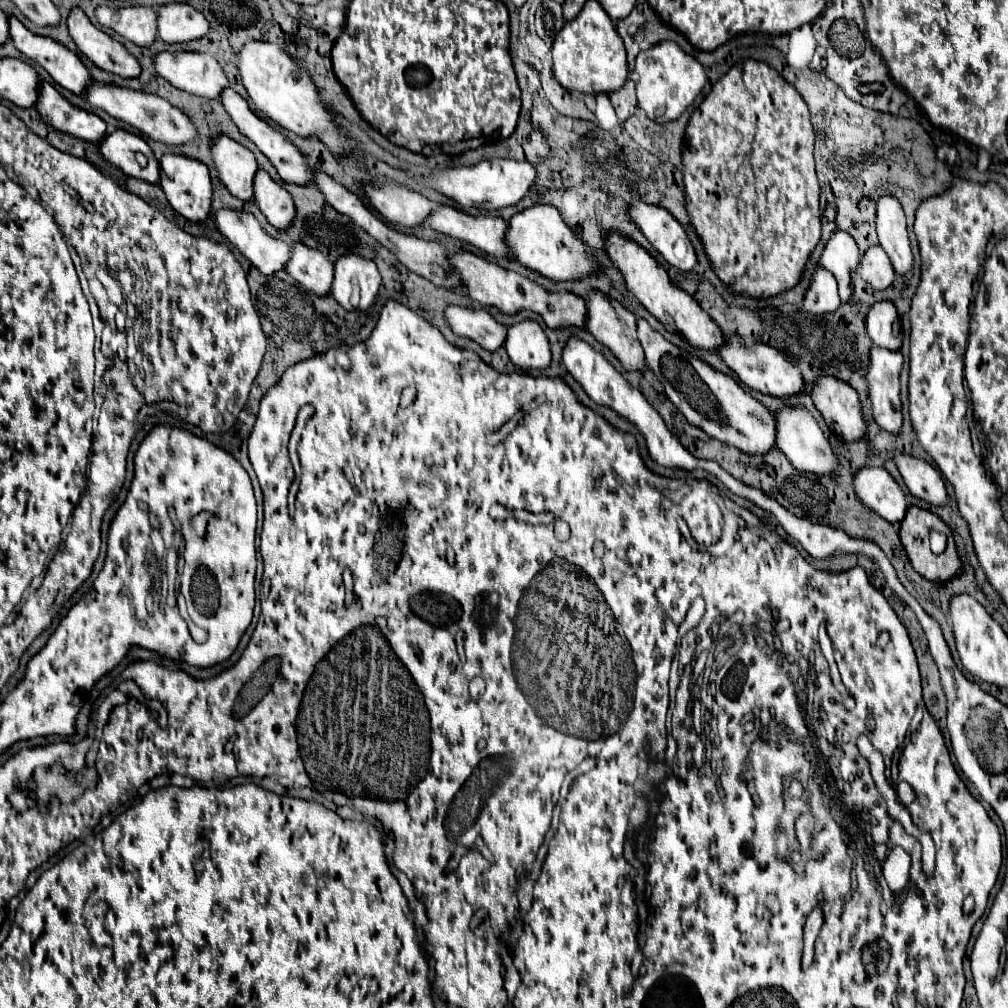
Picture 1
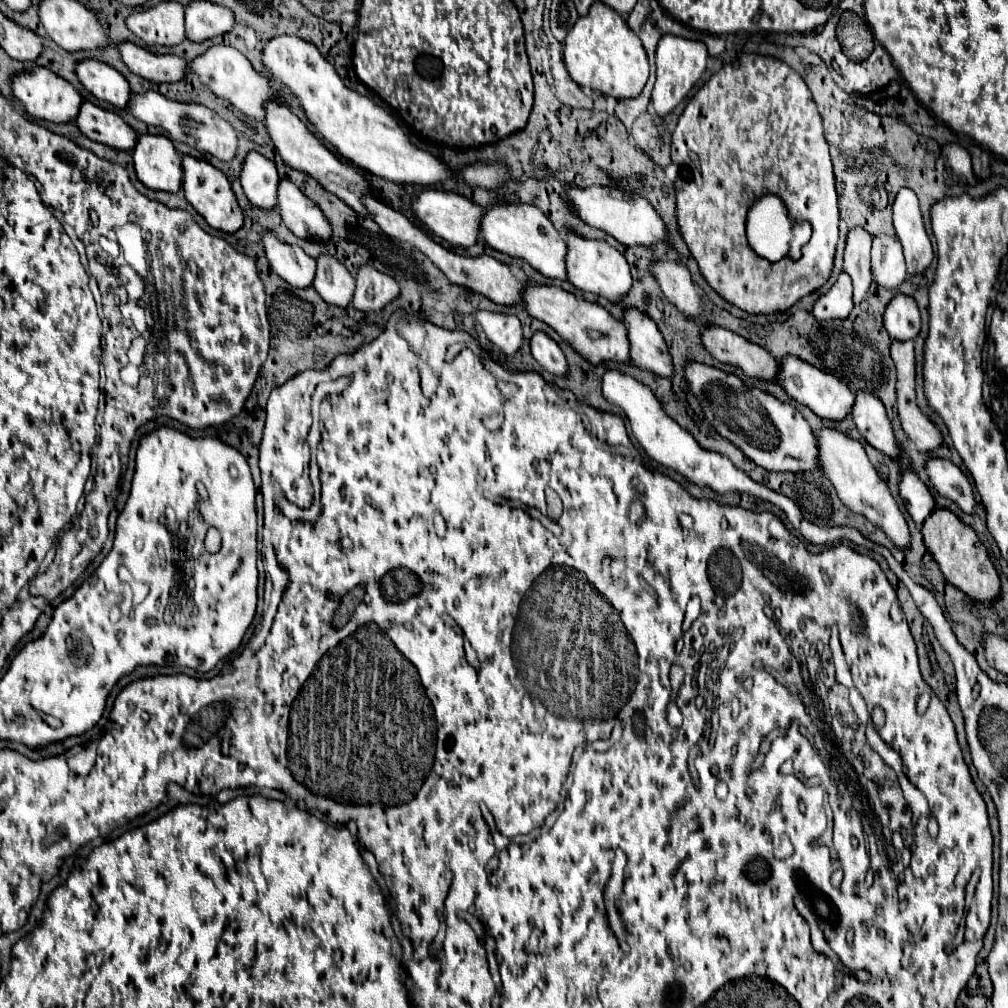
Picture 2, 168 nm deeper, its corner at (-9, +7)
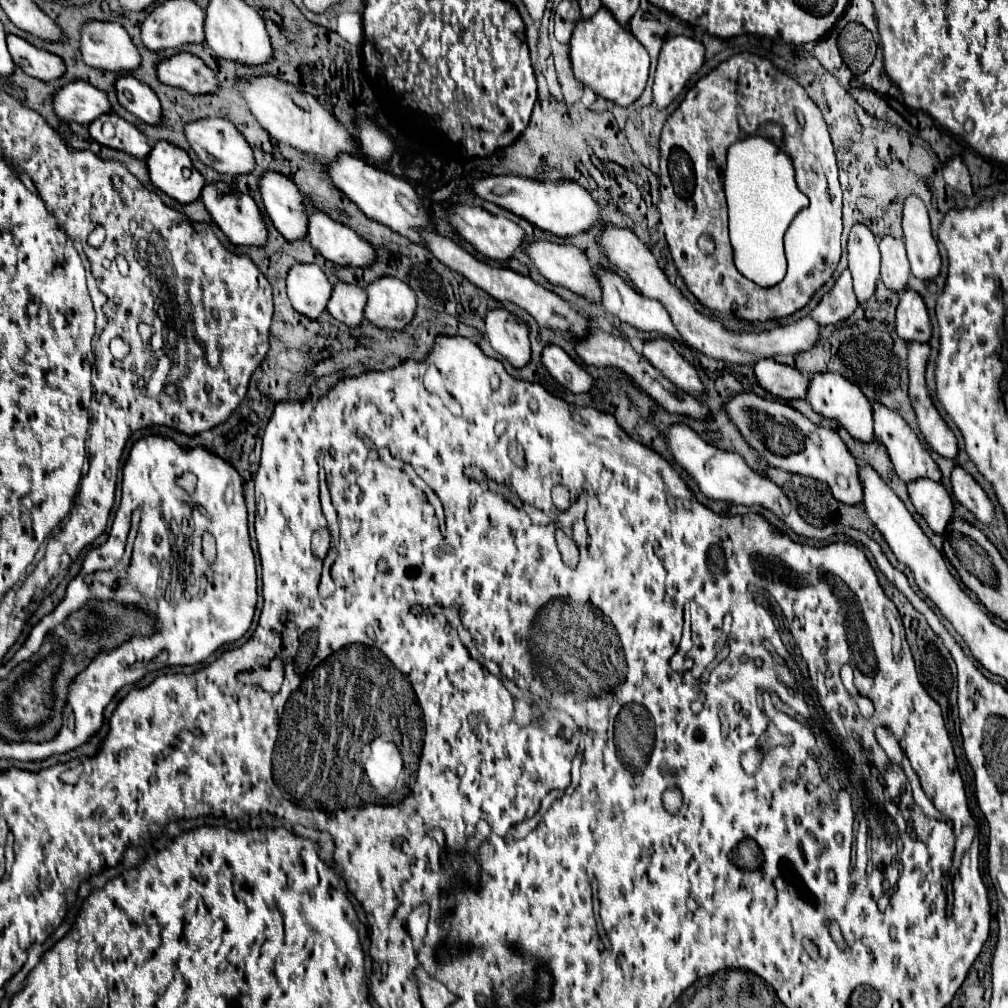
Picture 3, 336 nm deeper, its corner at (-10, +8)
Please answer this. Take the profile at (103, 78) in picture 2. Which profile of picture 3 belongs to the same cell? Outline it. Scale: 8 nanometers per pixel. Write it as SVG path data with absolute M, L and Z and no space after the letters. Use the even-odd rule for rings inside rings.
M121 76L121 78L117 78L115 88L117 88L119 102L131 114L135 114L145 124L161 126L161 122L163 122L161 102L147 84L135 80L133 76Z

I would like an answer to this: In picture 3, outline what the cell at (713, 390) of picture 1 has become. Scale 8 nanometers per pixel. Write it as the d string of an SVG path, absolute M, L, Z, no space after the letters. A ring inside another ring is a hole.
M757 394L733 396L727 402L727 410L743 438L761 454L767 464L829 484L835 500L843 504L863 504L863 482L857 460L835 430L817 426L791 406L759 398Z

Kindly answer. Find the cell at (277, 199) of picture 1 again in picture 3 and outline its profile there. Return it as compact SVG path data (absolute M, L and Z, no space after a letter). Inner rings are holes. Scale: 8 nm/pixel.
M307 202L309 212L309 242L333 264L339 266L371 266L377 260L375 248L355 234L349 226L335 222L327 214L313 210L313 204Z

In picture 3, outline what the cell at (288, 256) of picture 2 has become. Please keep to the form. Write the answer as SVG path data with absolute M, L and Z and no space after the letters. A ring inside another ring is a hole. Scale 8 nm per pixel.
M295 264L287 276L287 294L293 308L307 316L309 320L317 320L331 298L333 286L319 266L313 264Z

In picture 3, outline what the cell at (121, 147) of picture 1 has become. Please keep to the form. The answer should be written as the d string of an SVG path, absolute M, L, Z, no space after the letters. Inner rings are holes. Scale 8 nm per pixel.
M159 142L151 150L147 166L151 182L169 198L181 204L189 204L193 202L193 198L197 200L201 196L205 180L193 168L191 158L185 150L169 142Z

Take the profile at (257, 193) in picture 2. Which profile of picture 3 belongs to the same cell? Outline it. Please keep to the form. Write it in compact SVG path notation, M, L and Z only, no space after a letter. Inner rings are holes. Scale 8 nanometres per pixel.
M263 174L261 196L273 226L287 242L307 238L309 220L305 214L305 198L289 178L281 178L281 174Z

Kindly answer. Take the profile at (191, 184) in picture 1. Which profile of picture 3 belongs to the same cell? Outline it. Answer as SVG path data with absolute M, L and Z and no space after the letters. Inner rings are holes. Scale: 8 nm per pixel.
M207 184L201 200L205 202L209 214L213 216L213 220L217 222L217 226L221 228L221 232L233 242L233 244L243 244L243 246L255 246L255 248L263 248L267 242L267 224L265 218L261 214L261 208L255 204L255 200L247 194L241 194L239 190L233 192L231 186L225 184Z

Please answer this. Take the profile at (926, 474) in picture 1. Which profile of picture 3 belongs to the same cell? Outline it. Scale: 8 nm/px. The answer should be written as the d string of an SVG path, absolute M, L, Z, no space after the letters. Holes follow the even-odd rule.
M955 466L951 482L953 482L953 496L969 512L973 512L979 522L991 524L993 516L995 516L995 506L989 500L989 496L985 494L985 490L977 484L977 480L971 474L967 474L961 466Z

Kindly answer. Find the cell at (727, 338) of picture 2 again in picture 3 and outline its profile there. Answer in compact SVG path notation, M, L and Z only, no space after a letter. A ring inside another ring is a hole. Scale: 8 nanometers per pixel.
M773 358L761 360L755 364L757 382L777 398L783 400L805 400L809 388L809 376L801 374L793 366L785 366L775 362Z

